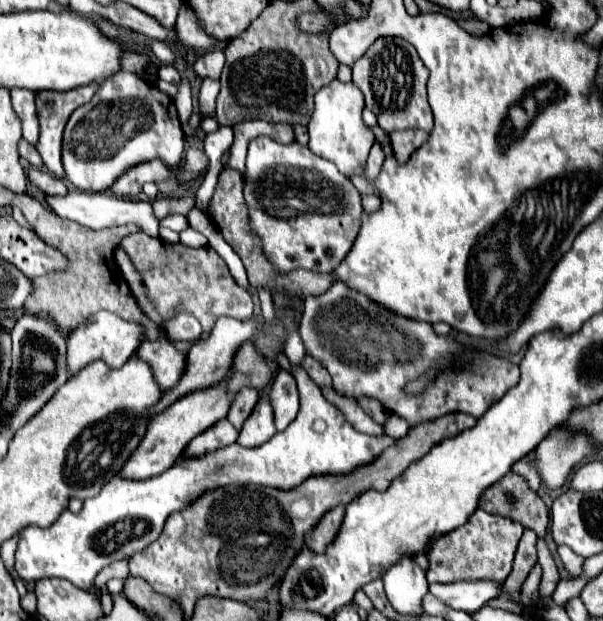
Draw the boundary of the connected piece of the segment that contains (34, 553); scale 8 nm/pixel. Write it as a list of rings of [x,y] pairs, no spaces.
[[[292,366],[292,374],[298,382],[300,412],[284,432],[278,432],[256,448],[230,444],[184,464],[174,464],[168,472],[148,480],[124,480],[114,476],[98,496],[84,500],[84,508],[78,514],[64,510],[50,528],[28,526],[20,532],[16,548],[18,576],[26,582],[66,578],[78,588],[90,590],[92,580],[104,566],[144,550],[160,536],[172,512],[182,510],[208,490],[228,484],[262,484],[288,490],[302,484],[308,476],[350,472],[356,466],[372,462],[392,444],[390,436],[376,438],[356,432],[336,404],[324,398],[322,390],[310,380],[302,366]]]

